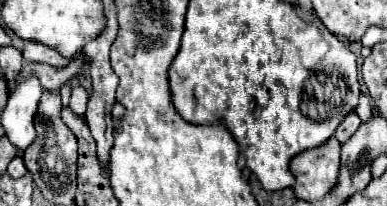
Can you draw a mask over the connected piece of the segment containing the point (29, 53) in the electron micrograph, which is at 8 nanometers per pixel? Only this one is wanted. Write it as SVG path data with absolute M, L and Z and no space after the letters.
M33 41L25 43L23 57L25 57L25 61L47 63L47 65L53 65L53 67L65 67L69 63L65 57L59 57L59 53L55 53L55 49L47 49L47 45L39 45L39 43L33 43Z

